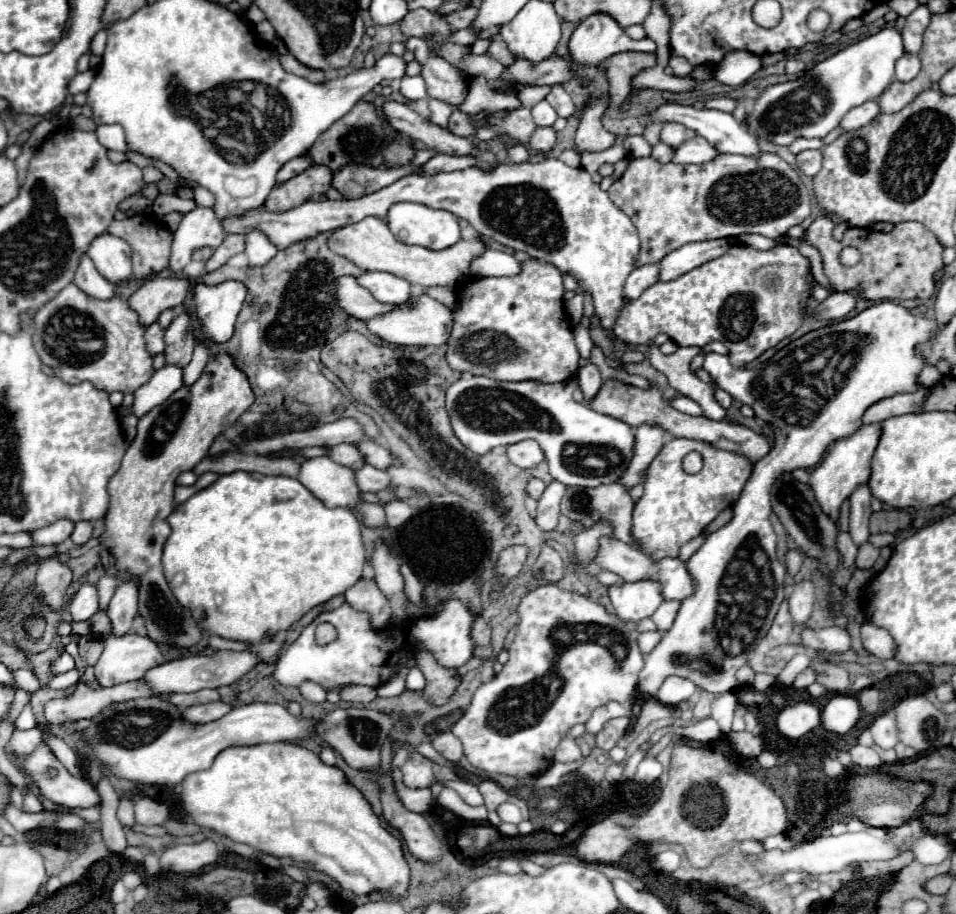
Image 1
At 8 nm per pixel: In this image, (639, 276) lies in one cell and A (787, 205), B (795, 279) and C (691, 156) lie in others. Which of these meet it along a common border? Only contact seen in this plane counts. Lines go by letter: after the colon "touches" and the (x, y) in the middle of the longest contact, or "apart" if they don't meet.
A: touches (647, 263)
B: touches (641, 292)
C: apart

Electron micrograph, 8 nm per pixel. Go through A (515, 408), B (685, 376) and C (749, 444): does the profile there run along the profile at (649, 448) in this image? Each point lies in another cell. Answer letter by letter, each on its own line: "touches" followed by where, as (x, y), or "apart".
A: touches (633, 454)
B: apart
C: touches (654, 423)

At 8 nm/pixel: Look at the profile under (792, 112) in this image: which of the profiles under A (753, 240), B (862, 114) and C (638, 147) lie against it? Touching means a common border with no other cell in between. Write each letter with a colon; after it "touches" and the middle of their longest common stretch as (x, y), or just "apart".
A: apart
B: touches (855, 107)
C: apart

